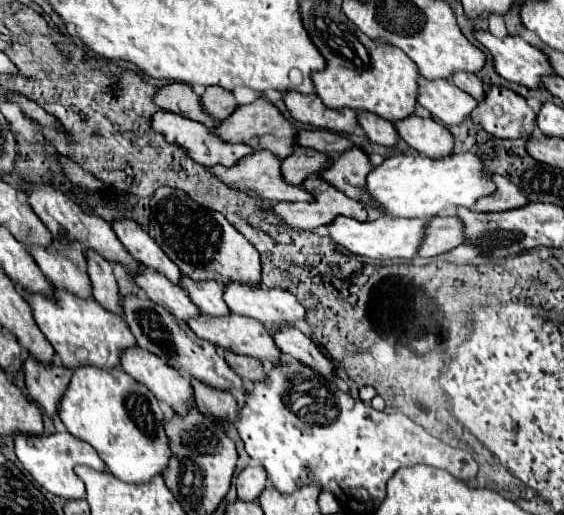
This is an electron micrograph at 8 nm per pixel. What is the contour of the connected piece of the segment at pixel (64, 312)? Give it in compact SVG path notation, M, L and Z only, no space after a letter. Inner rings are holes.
M56 290L56 302L36 294L24 294L24 298L34 310L36 324L54 346L58 360L62 360L62 364L70 370L76 370L80 366L114 370L120 366L122 352L136 346L136 338L132 338L126 322L116 314L104 310L96 300L82 300L64 290Z

